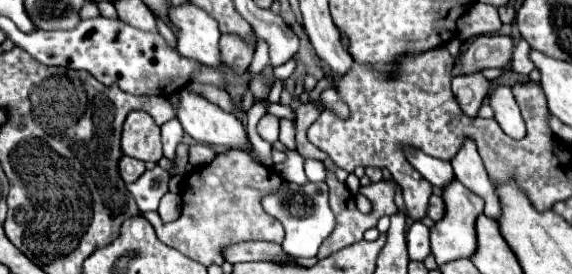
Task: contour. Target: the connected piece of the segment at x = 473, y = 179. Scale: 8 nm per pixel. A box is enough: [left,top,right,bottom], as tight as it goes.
[451,139,501,221]

